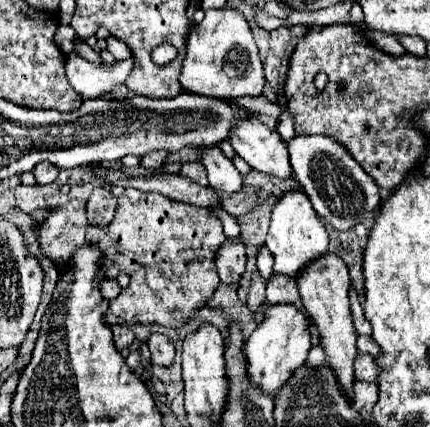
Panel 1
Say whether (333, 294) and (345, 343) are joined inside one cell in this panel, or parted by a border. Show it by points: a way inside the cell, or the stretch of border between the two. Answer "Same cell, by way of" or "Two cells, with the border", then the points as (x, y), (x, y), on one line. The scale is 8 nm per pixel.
Same cell, by way of (339, 319)

